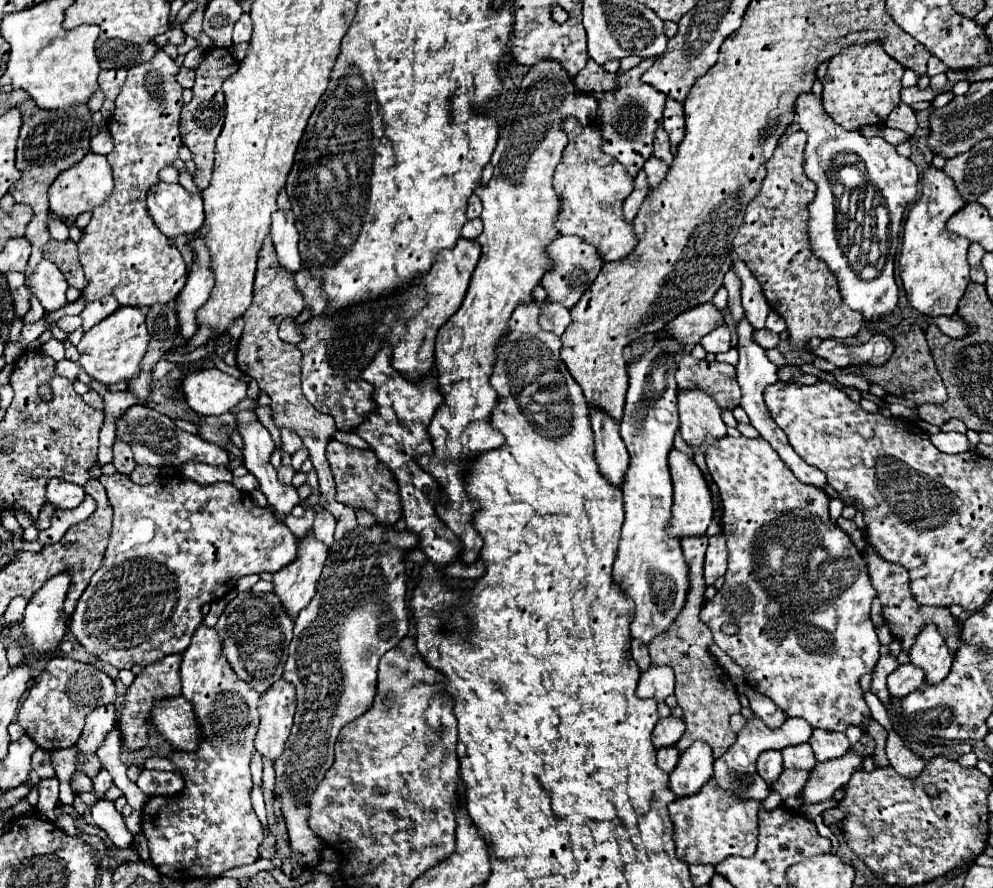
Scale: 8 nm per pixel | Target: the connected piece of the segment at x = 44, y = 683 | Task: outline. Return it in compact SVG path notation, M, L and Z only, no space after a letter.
M55 657L35 677L29 695L23 707L19 709L17 723L41 749L57 751L77 743L89 711L93 711L99 705L115 703L115 699L115 683L109 679L109 675L81 661L69 657Z

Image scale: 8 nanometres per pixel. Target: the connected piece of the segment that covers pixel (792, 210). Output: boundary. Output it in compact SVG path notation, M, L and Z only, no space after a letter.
M803 131L791 133L785 139L781 139L773 157L767 161L767 177L763 179L761 193L749 203L743 225L739 227L737 237L733 241L733 257L743 261L751 269L751 273L759 281L771 309L785 319L787 331L791 335L791 345L795 349L803 349L811 337L827 337L827 339L855 337L863 325L863 315L855 313L853 309L847 309L843 305L835 275L827 269L827 265L823 261L819 261L813 255L813 251L809 247L807 205L811 203L811 199L815 199L815 183L811 179L807 179L807 175L803 171L805 143L807 143L807 135Z

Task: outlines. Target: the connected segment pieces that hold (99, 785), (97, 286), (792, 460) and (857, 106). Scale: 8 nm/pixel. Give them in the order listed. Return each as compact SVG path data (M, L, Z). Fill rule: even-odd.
M99 771L99 775L93 779L93 791L95 791L95 795L97 795L99 799L103 799L105 791L107 791L111 785L113 785L113 779L111 779L111 775L109 775L107 771Z
M157 51L149 63L133 65L127 71L127 81L115 99L115 111L109 117L115 149L107 155L115 189L103 205L93 209L93 219L77 245L87 277L87 287L81 293L89 303L103 295L115 295L121 305L149 307L157 301L173 301L185 285L187 267L181 253L155 229L145 209L147 191L159 183L157 173L177 159L183 145L179 137L183 87L175 81L177 73L179 65L165 51Z
M743 315L743 319L737 323L737 335L739 335L739 345L737 345L737 351L739 351L737 383L739 383L739 387L741 387L741 403L739 403L739 407L745 409L745 413L747 413L749 419L751 419L751 425L759 431L759 435L761 435L767 443L771 443L771 447L779 453L779 457L785 461L785 465L795 473L795 477L797 477L799 481L809 483L809 485L815 485L815 487L819 487L819 489L825 491L825 487L827 487L827 477L825 477L825 473L819 471L817 467L807 465L807 463L793 451L793 447L789 445L785 433L771 421L771 417L767 417L767 409L765 409L765 405L763 405L763 389L765 389L769 383L779 381L779 377L777 377L777 365L773 365L773 363L767 359L765 349L755 343L753 333L755 333L755 331L753 331L751 323L749 323L749 321L745 319L745 315Z
M879 43L843 49L831 59L823 79L823 107L847 131L859 131L865 125L885 125L889 113L901 103L903 73L905 67L887 57Z

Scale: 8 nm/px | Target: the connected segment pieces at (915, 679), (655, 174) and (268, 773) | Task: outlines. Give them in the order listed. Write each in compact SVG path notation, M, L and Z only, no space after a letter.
M905 663L901 667L897 667L897 671L893 671L887 679L887 687L891 697L901 699L905 695L909 695L911 691L919 689L919 685L925 681L925 673L923 669L915 667L913 663Z
M649 157L649 159L645 161L643 169L645 169L645 173L647 173L649 187L655 189L655 187L665 179L665 175L667 175L667 171L669 171L669 165L663 163L663 161L657 159L657 157Z
M263 759L263 789L273 791L275 787L275 773L273 773L273 761Z

